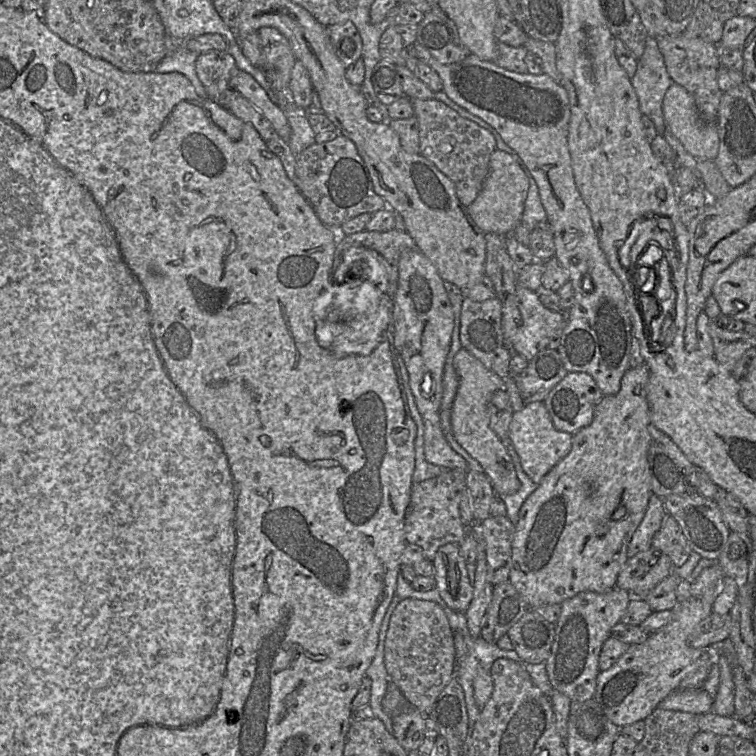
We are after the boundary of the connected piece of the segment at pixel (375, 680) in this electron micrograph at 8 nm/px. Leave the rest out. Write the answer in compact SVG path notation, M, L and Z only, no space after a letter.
M379 637L374 657L365 671L365 677L369 677L372 681L369 706L375 714L375 718L380 719L386 730L393 735L392 720L382 706L382 700L389 683L389 676L384 661L383 641L385 640L379 640Z

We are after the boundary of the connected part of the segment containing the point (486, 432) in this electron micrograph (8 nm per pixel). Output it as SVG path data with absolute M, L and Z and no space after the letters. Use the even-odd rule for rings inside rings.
M463 348L453 358L453 366L458 376L458 388L451 409L453 435L459 445L479 462L497 495L514 494L521 484L511 456L490 426L488 412L490 398L497 390L505 390L505 381Z

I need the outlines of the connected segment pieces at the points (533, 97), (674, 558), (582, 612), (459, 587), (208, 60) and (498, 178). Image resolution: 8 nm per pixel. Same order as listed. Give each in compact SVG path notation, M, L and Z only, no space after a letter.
M413 45L415 56L428 64L440 76L443 92L456 104L490 124L503 141L520 157L534 178L547 223L553 233L554 257L569 275L573 286L573 305L568 313L567 326L558 347L564 367L569 372L589 374L604 395L615 395L621 387L624 373L631 367L632 327L626 308L621 281L610 268L593 226L590 211L583 201L574 178L568 146L570 105L566 90L545 73L521 74L497 66L494 62L469 54L460 62L442 64L422 45Z
M668 513L653 537L652 548L668 555L674 567L685 564L692 551L679 524Z
M612 588L606 593L580 592L561 603L561 613L556 623L551 653L545 661L546 671L552 687L566 695L571 701L584 702L593 698L599 670L599 654L603 643L609 638L611 628L620 622L630 601L627 590Z
M455 543L441 546L432 561L435 588L447 606L456 612L464 613L473 598L473 585L470 583L467 562Z
M211 50L198 56L196 72L207 99L220 101L223 93L231 89L230 80L235 70L235 59L228 51Z
M496 149L490 157L489 172L481 191L473 203L467 207L467 211L474 223L484 233L495 233L502 237L512 235L514 229L522 223L522 215L528 189L529 180L520 165L510 154Z

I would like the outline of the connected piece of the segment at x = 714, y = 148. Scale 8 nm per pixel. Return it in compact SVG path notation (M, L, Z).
M673 83L662 102L666 129L697 160L713 161L719 150L716 123L708 123L700 117L693 96L681 85Z

